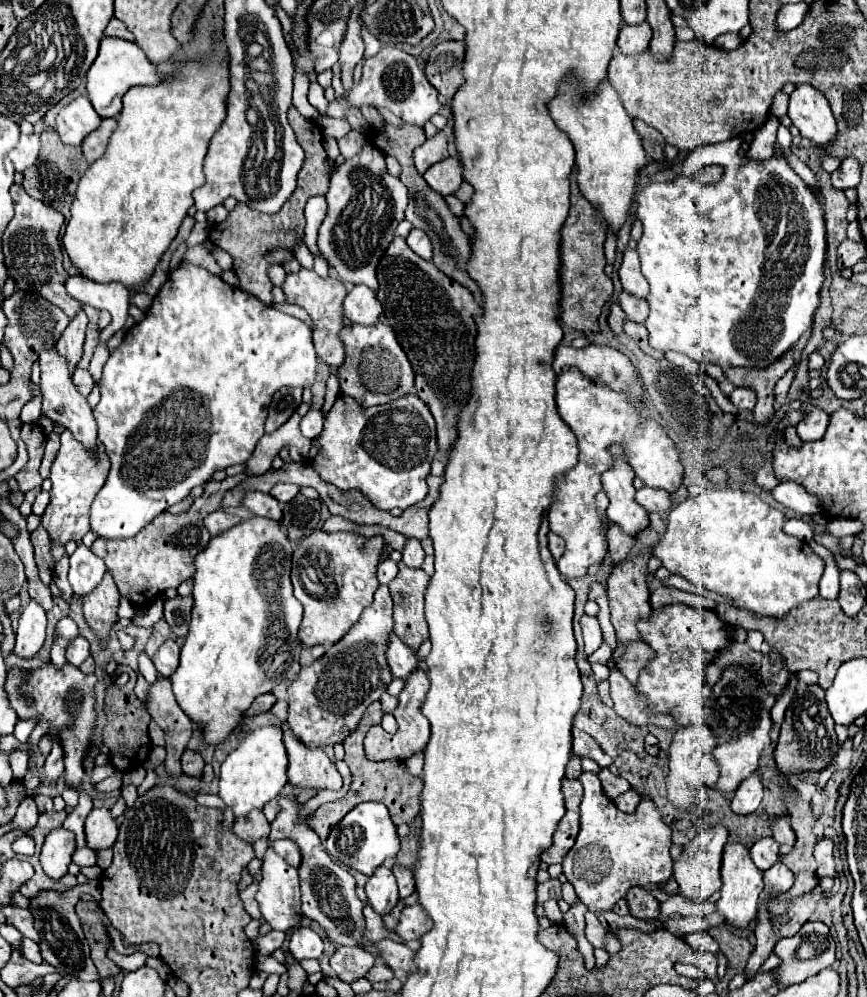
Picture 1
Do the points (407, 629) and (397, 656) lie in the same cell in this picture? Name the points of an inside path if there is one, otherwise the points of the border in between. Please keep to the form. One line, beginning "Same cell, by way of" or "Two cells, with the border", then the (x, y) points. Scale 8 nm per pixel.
Two cells, with the border (393, 632), (396, 635), (399, 635), (400, 639), (403, 642), (406, 642), (406, 645), (408, 645), (408, 647), (411, 647), (413, 650), (415, 650)

